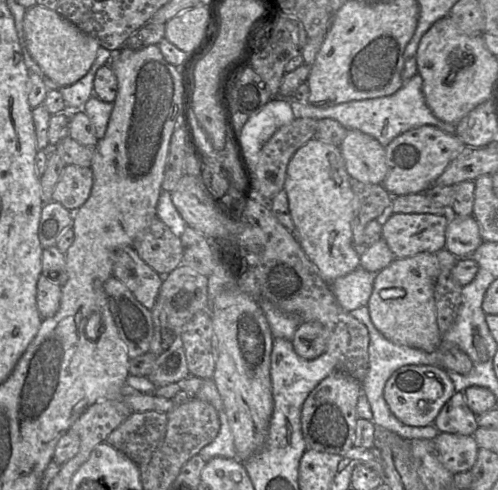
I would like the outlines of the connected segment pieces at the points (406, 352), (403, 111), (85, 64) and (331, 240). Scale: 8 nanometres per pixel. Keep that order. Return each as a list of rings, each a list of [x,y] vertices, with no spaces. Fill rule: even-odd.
[[[367,306],[359,307],[349,312],[353,317],[363,323],[369,333],[369,369],[367,375],[362,381],[362,393],[367,397],[373,414],[372,422],[377,427],[383,427],[391,432],[395,432],[400,437],[406,440],[411,439],[429,439],[434,440],[440,433],[434,425],[425,427],[413,427],[403,424],[399,421],[390,411],[385,398],[384,398],[384,386],[390,376],[399,368],[406,365],[435,365],[438,366],[439,359],[437,352],[427,353],[425,351],[415,349],[408,346],[398,345],[387,338],[385,338],[374,326],[371,321],[369,310]]]
[[[416,73],[410,79],[404,81],[402,87],[395,93],[363,100],[354,100],[331,107],[317,107],[309,103],[300,103],[291,99],[290,103],[295,118],[332,118],[342,124],[347,130],[356,129],[375,138],[386,147],[396,136],[423,125],[433,125],[442,131],[455,134],[455,125],[444,122],[434,116],[427,106],[423,92],[423,79]]]
[[[34,5],[26,10],[24,16],[24,61],[30,72],[38,74],[43,82],[43,76],[49,77],[60,86],[69,86],[84,77],[96,59],[100,44],[90,35],[77,28],[69,20],[56,11],[41,5]]]
[[[315,137],[291,157],[284,189],[295,225],[294,235],[321,277],[332,283],[360,267],[360,250],[353,244],[355,195],[340,148]]]

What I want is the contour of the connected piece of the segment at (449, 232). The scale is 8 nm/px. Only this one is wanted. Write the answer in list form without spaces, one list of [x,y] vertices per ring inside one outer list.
[[[449,216],[446,227],[445,248],[454,256],[466,258],[470,256],[481,244],[478,222],[474,216]]]

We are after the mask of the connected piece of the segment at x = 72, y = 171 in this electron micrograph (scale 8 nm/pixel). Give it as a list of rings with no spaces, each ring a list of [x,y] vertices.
[[[66,165],[52,194],[52,201],[68,210],[78,210],[89,198],[93,185],[91,167]]]

